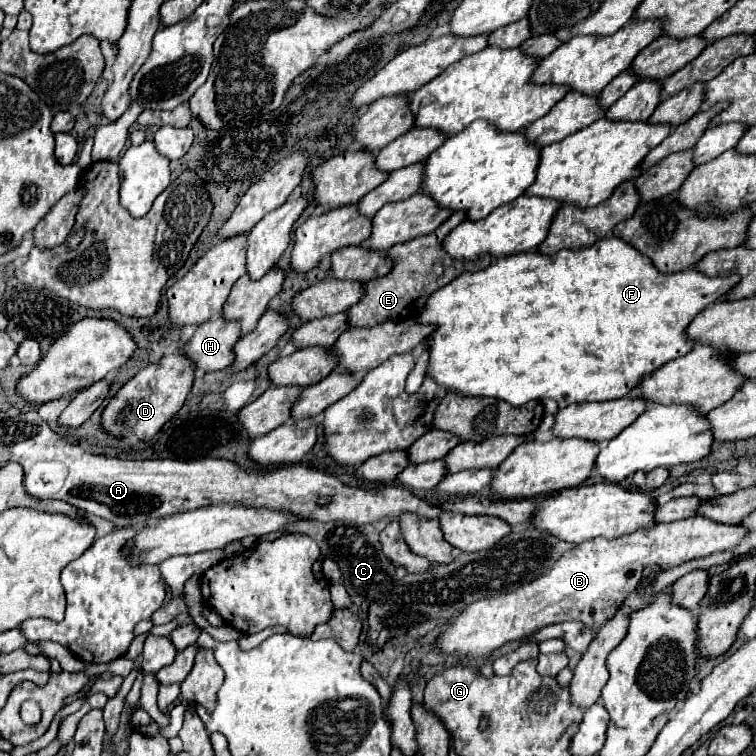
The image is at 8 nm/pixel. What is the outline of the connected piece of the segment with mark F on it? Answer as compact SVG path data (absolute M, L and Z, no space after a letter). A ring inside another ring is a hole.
M606 237L600 243L594 243L594 247L586 247L584 251L576 251L576 253L560 251L560 255L546 257L536 251L528 251L528 253L502 257L482 271L464 273L464 275L456 277L452 283L434 291L434 295L430 295L428 301L424 303L422 311L416 317L416 323L434 327L434 331L426 337L426 347L428 347L428 355L430 355L426 377L430 377L438 387L444 387L446 391L452 391L452 393L458 393L464 397L496 397L514 407L524 405L532 399L546 399L546 397L554 399L560 409L570 403L596 401L596 397L620 399L638 385L640 377L652 373L660 365L664 365L680 355L686 355L692 349L692 343L686 341L684 329L688 327L688 323L694 319L696 313L700 313L706 305L718 301L736 281L738 281L738 275L706 277L696 269L686 269L686 271L668 273L668 275L658 273L656 267L652 267L652 261L648 257L640 255L634 247L628 247L628 243L624 243L622 239L616 239L616 237Z

